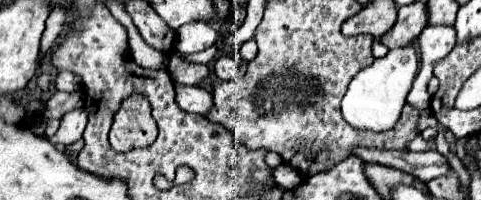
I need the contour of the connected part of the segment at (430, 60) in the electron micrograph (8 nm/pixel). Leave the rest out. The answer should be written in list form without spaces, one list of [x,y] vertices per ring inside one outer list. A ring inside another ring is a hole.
[[[427,25],[419,37],[419,51],[421,51],[421,69],[415,77],[411,95],[407,97],[407,103],[413,105],[417,111],[429,109],[431,97],[427,95],[427,83],[433,77],[433,65],[449,55],[449,51],[455,47],[457,37],[455,37],[455,27],[433,27]]]

